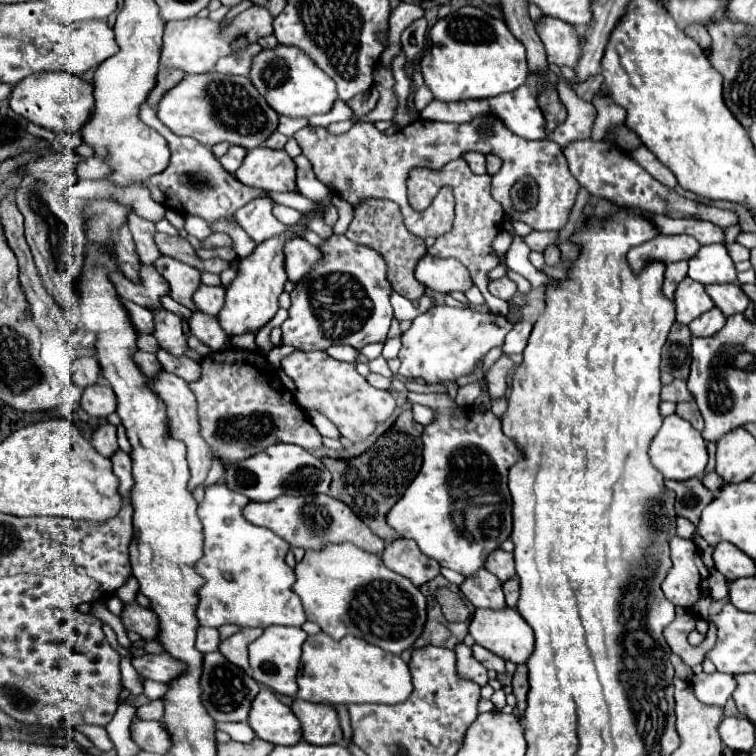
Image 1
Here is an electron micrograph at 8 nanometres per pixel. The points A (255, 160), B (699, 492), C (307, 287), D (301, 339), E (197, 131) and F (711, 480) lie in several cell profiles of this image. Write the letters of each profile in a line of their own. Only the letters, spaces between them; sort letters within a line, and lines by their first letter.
A
B
C D
E
F

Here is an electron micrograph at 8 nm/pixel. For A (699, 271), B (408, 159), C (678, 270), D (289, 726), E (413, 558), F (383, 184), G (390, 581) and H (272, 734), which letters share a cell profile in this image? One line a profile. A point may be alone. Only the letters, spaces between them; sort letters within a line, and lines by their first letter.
A
B F
C
D H
E
G

